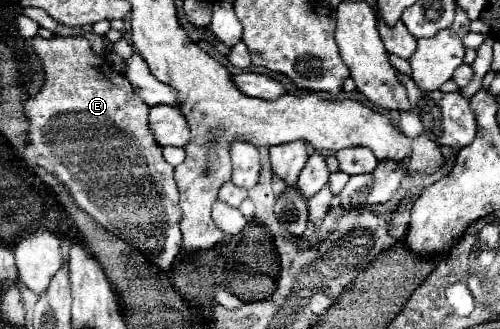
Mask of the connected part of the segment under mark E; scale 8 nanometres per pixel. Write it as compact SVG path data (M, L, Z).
M34 38L34 50L40 56L46 80L36 96L30 96L24 110L30 120L30 132L22 160L32 166L38 164L52 172L72 194L76 206L88 212L108 232L120 240L136 246L150 258L162 272L170 270L178 258L180 236L180 204L178 188L174 182L174 168L164 160L162 148L156 144L148 126L148 104L136 96L126 76L114 72L108 64L104 70L104 58L96 56L86 38Z

